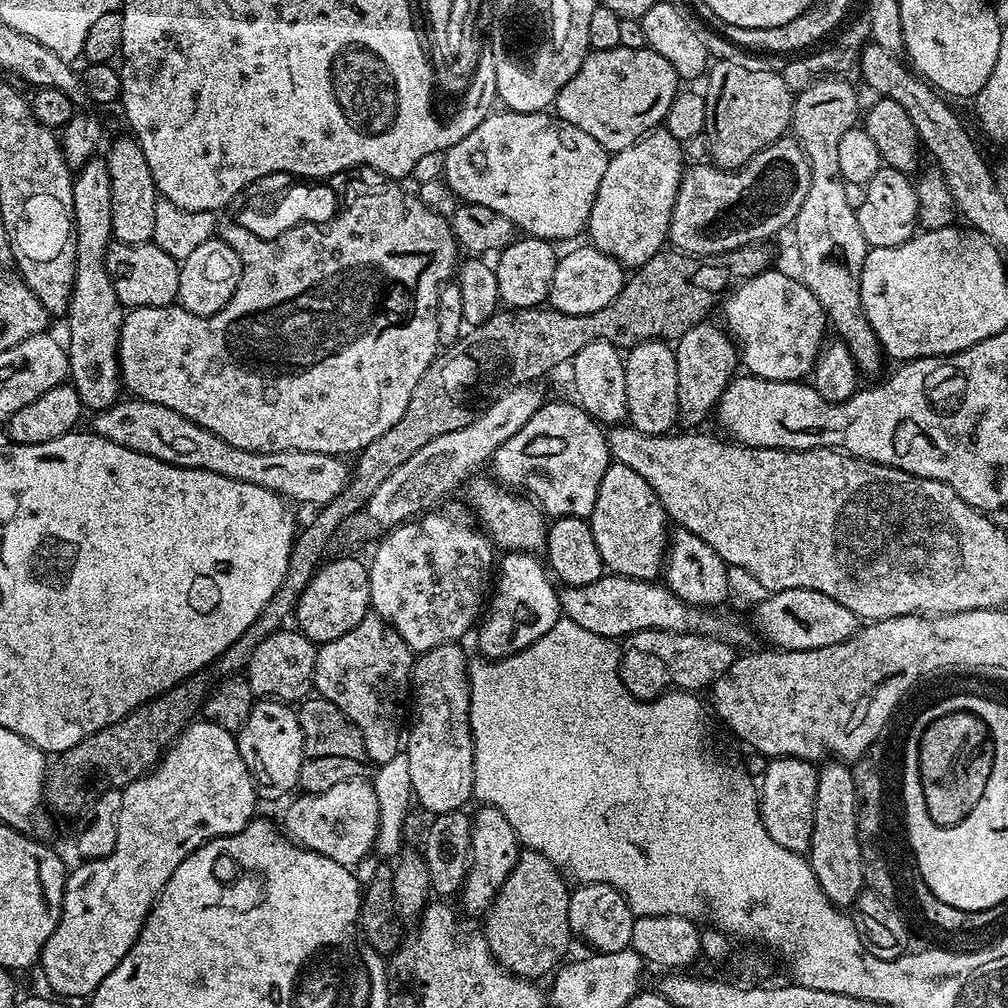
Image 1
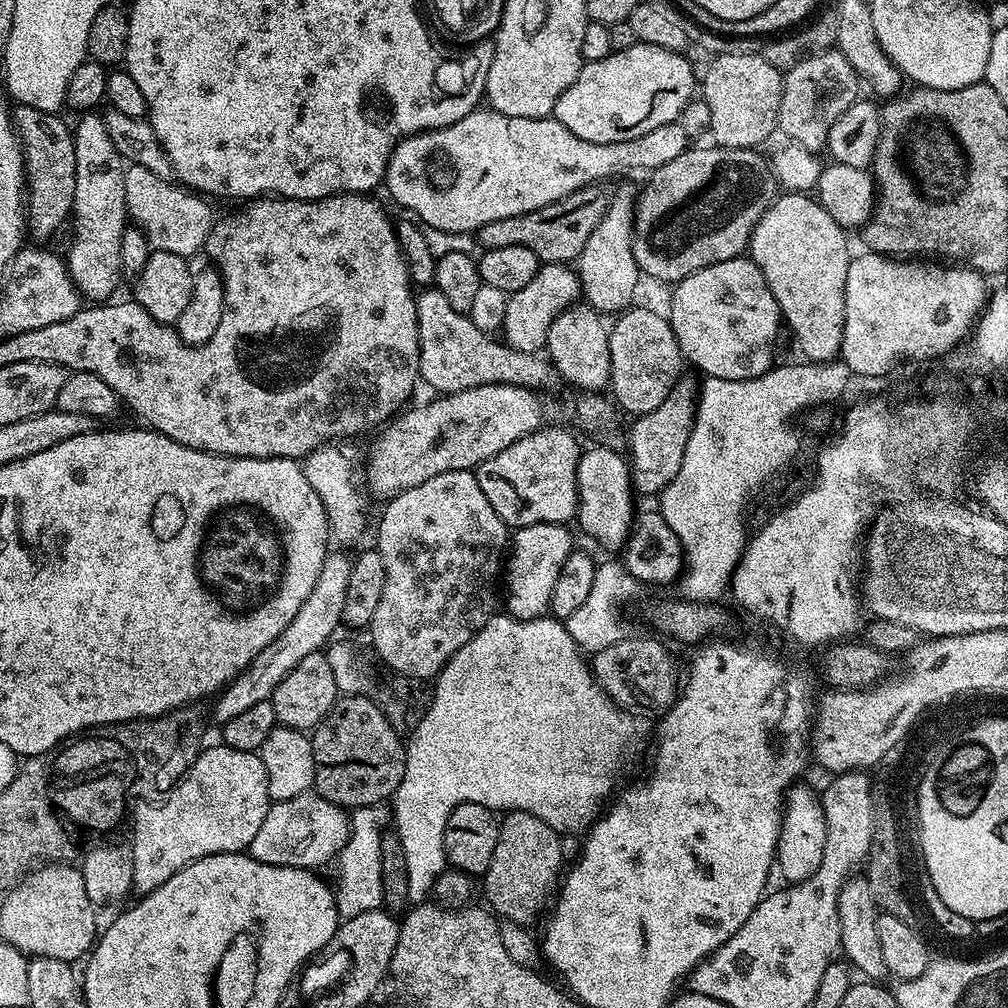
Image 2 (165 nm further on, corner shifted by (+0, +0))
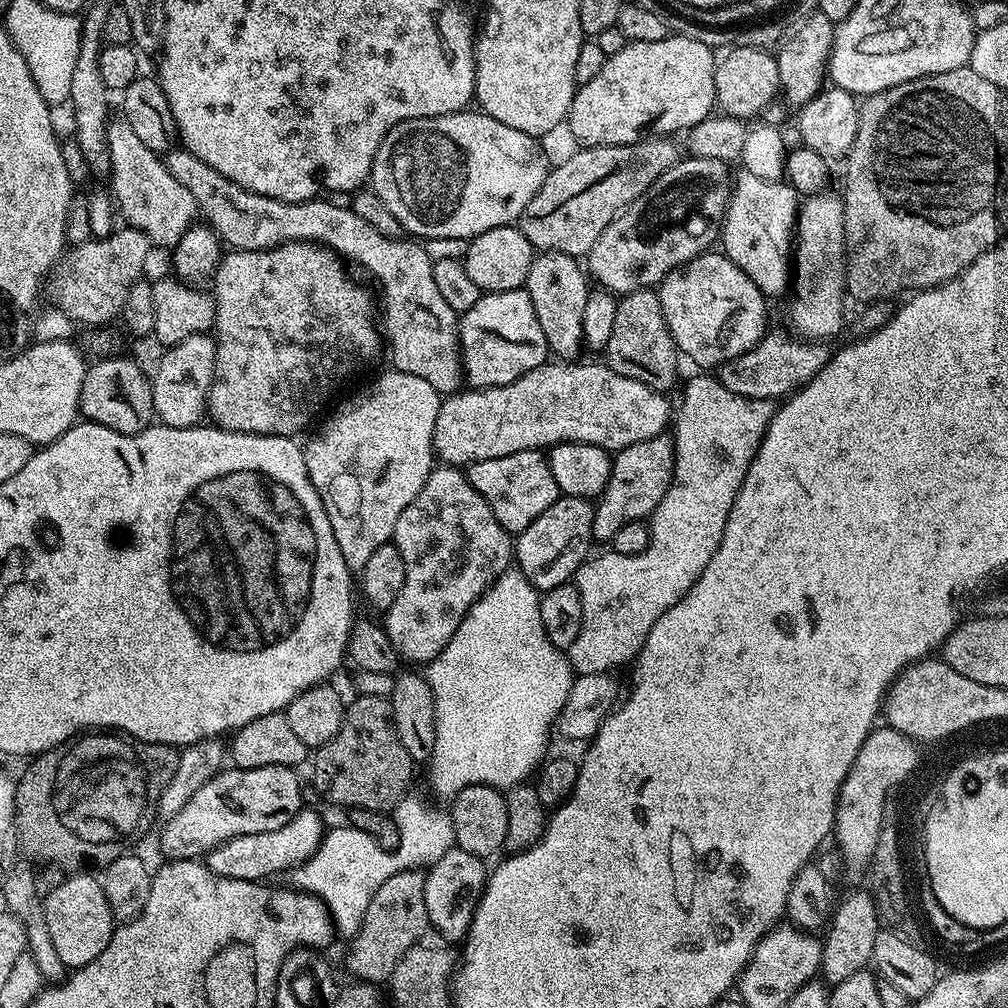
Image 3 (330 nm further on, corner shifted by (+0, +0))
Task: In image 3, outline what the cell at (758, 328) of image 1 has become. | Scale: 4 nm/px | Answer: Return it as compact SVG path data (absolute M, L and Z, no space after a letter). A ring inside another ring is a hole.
M709 250L700 256L694 257L689 264L675 268L672 273L658 286L660 301L662 302L662 314L670 334L674 338L677 349L684 352L696 364L701 364L701 369L716 370L721 364L730 362L742 354L746 354L757 342L764 337L766 325L764 319L768 312L764 309L766 297L763 292L754 286L734 262L720 250Z

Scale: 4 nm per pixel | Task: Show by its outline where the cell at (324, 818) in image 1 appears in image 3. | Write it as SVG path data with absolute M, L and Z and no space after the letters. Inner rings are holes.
M308 806L301 807L300 811L278 830L270 830L262 834L242 834L238 838L230 838L214 850L210 850L206 857L208 869L214 874L222 874L222 878L238 878L239 880L265 881L272 878L275 872L287 873L295 870L307 862L318 850L324 840L326 825L316 812L311 812Z

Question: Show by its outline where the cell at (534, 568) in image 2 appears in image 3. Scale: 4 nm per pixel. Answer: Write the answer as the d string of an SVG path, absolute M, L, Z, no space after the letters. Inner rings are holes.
M560 495L543 514L538 514L526 530L514 540L514 564L522 575L541 593L554 586L569 583L585 560L589 559L588 544L593 543L592 527L596 513L593 501L582 496Z

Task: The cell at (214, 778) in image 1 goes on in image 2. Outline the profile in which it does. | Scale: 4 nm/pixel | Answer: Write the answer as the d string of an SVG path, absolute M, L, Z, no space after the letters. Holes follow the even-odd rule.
M220 742L217 743L217 748L205 747L184 779L163 799L159 802L140 802L137 805L136 813L135 808L131 813L130 855L134 858L132 887L137 893L143 894L153 892L162 886L162 882L166 882L166 878L178 874L178 870L198 858L223 852L244 852L248 844L254 842L254 834L258 834L262 818L266 818L270 807L266 766L259 754L234 750Z

